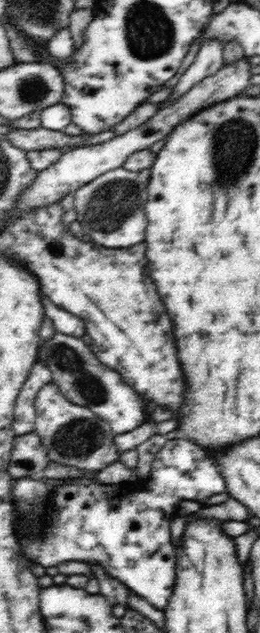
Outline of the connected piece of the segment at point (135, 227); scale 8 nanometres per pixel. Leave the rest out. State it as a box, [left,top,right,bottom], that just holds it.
[74,169,148,249]

